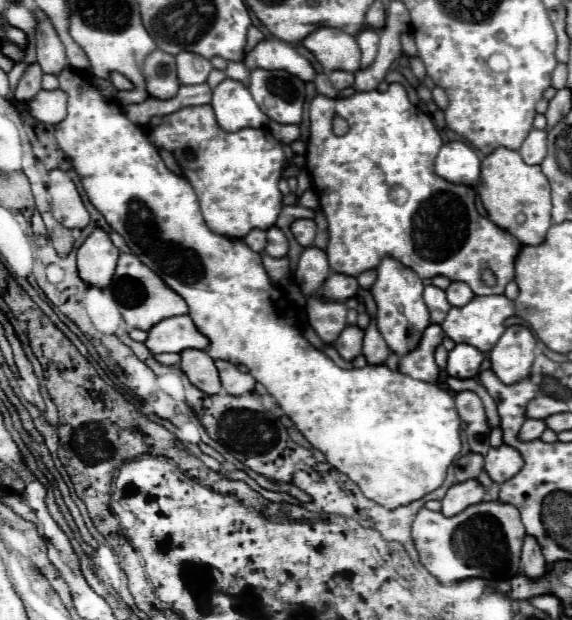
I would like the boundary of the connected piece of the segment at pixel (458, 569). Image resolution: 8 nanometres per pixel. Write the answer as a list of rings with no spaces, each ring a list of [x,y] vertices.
[[[480,502],[472,504],[456,516],[444,516],[422,508],[412,524],[412,540],[420,554],[420,562],[442,584],[464,578],[506,580],[520,572],[520,550],[526,536],[520,512],[506,502]]]

